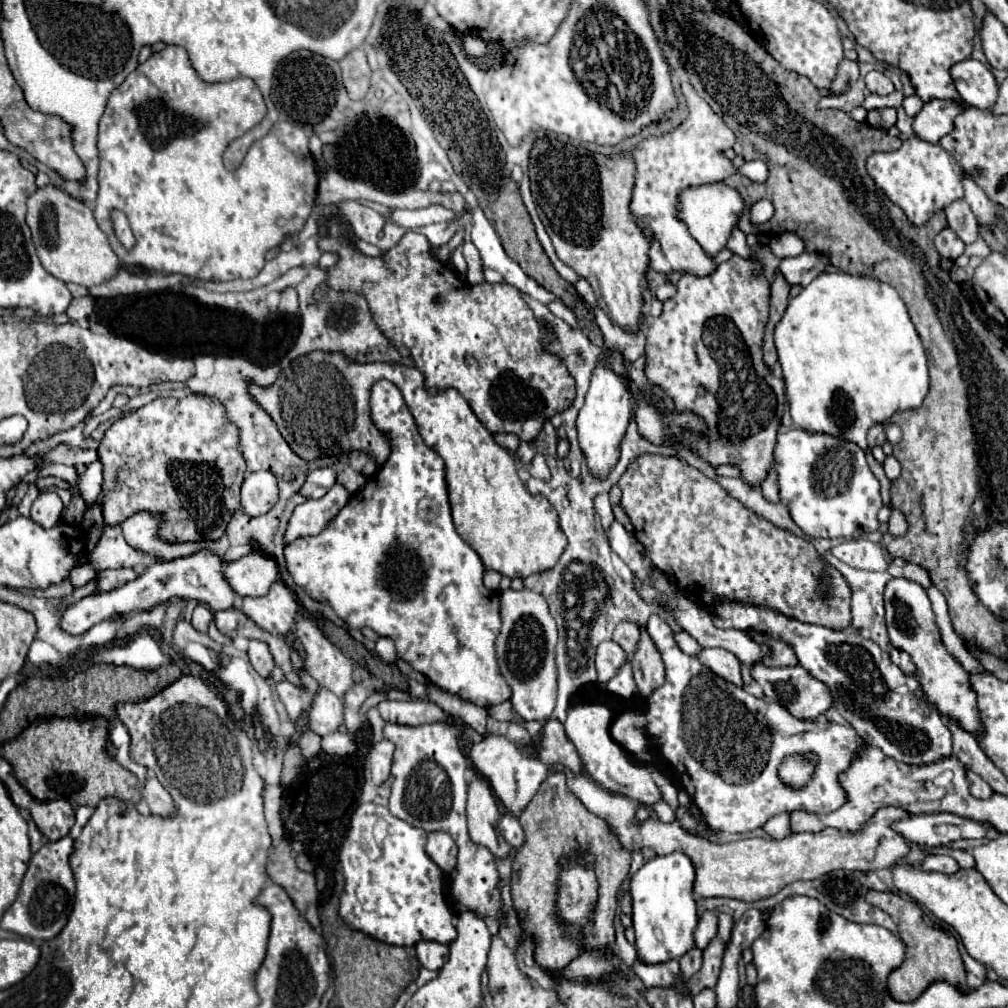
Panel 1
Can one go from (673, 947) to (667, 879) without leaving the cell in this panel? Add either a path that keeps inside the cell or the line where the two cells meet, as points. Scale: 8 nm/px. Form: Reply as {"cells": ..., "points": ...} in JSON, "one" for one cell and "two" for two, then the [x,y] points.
{"cells":"one","points":[[658,913]]}

